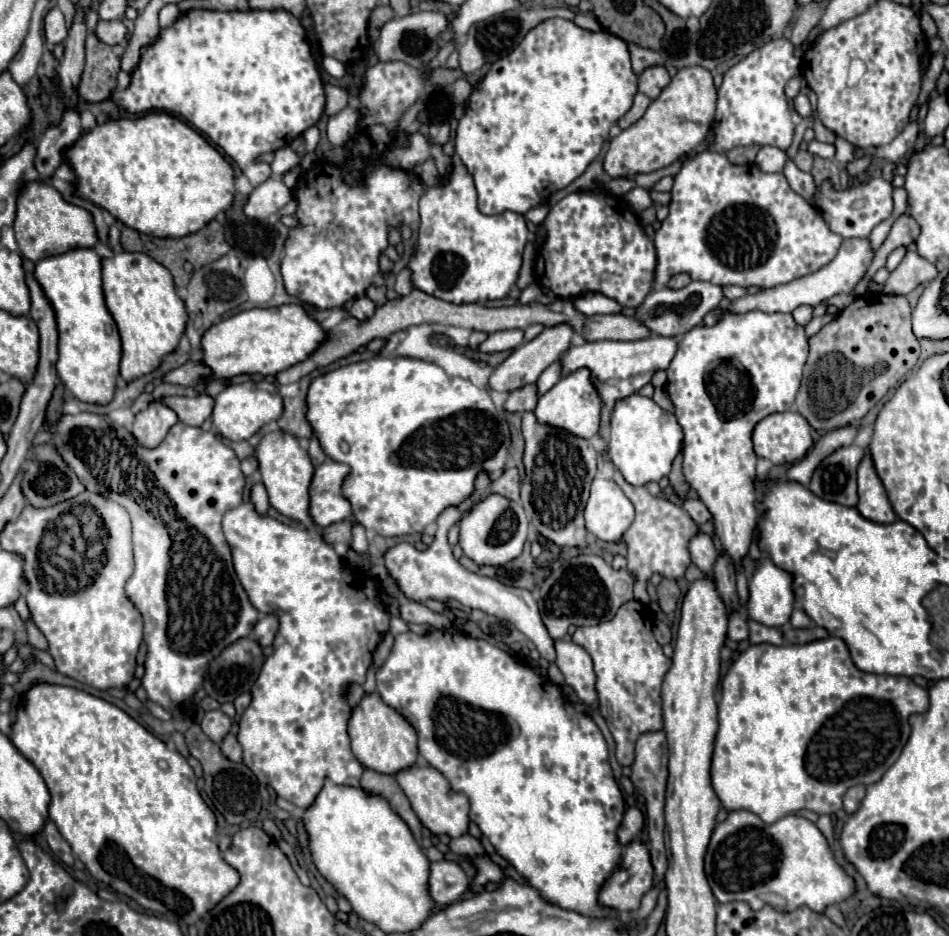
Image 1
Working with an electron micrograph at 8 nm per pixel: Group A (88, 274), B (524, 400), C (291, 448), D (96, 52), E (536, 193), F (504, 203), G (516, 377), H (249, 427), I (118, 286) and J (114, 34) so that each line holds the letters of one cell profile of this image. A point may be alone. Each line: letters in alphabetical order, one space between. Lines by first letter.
A
B
C
D
E F
G
H
I
J

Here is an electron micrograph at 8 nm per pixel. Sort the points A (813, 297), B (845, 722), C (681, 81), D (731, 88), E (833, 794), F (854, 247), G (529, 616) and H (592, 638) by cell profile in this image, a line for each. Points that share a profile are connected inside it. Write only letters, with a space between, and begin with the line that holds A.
A F
B E
C
D
G
H

